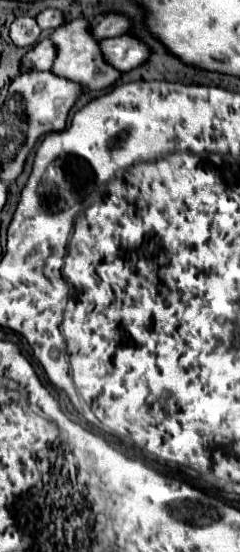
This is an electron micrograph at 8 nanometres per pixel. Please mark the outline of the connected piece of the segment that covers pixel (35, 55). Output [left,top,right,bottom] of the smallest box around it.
[21,37,53,71]

